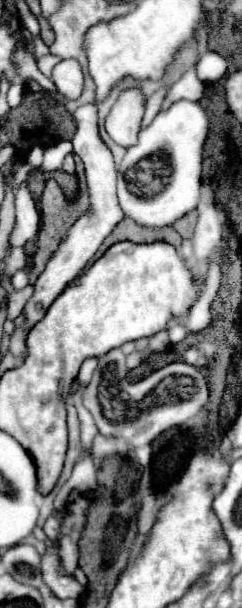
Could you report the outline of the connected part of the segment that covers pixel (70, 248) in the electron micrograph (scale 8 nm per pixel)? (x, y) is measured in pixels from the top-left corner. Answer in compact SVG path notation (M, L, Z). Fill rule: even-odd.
M90 103L90 105L84 105L84 107L78 107L76 113L74 113L74 121L76 121L76 135L72 139L72 145L74 145L74 153L84 163L86 185L88 185L88 209L70 225L66 237L60 241L58 249L54 251L54 255L46 263L44 273L34 283L34 295L30 297L30 301L24 307L26 333L34 327L34 323L38 323L44 317L44 313L52 305L52 301L88 265L88 261L94 257L94 253L98 251L102 241L124 219L124 213L122 213L122 209L118 205L118 199L116 199L116 175L118 175L118 171L114 167L114 159L112 159L110 149L98 137L96 105Z

